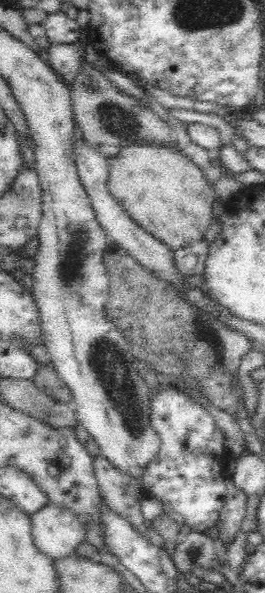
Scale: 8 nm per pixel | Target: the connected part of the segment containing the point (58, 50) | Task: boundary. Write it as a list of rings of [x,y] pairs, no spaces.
[[[74,42],[53,44],[48,50],[49,65],[61,76],[63,83],[71,88],[72,80],[80,72],[82,45]]]

